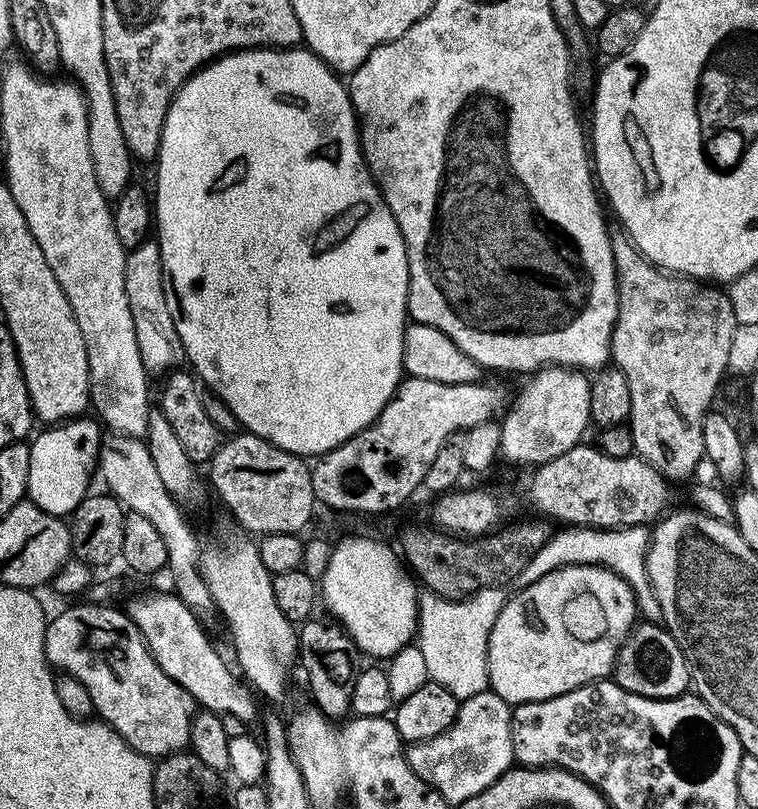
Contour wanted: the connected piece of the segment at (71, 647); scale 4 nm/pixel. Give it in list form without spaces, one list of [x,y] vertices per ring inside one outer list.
[[[81,602],[51,617],[44,639],[49,665],[63,675],[78,678],[78,682],[90,690],[90,698],[94,698],[96,707],[95,715],[109,724],[135,752],[149,758],[163,758],[171,752],[185,751],[190,745],[192,719],[198,711],[196,699],[186,694],[186,690],[182,690],[182,686],[178,686],[178,682],[174,682],[174,678],[154,662],[154,654],[150,654],[138,626],[134,626],[127,611],[120,609],[119,612],[112,607]]]

